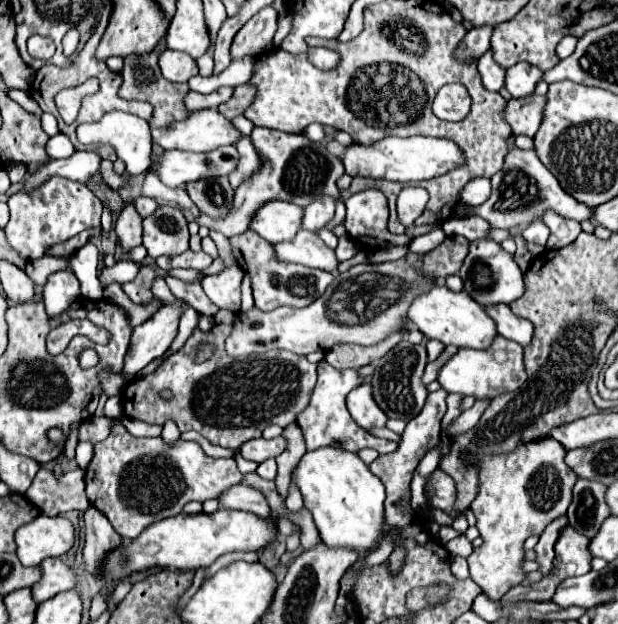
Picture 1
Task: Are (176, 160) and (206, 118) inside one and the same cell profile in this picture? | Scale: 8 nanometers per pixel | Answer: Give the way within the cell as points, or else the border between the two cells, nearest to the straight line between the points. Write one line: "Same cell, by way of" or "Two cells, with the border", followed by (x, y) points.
Two cells, with the border (159, 151), (180, 149), (183, 151), (208, 153), (209, 151), (214, 151), (215, 149), (218, 149), (219, 147), (225, 145), (235, 146)

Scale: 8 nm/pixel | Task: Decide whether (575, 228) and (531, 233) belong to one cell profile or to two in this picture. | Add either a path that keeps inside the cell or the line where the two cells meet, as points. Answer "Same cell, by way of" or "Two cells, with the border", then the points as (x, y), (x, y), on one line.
Two cells, with the border (538, 220), (540, 222), (543, 222), (550, 229), (550, 240), (546, 247)

